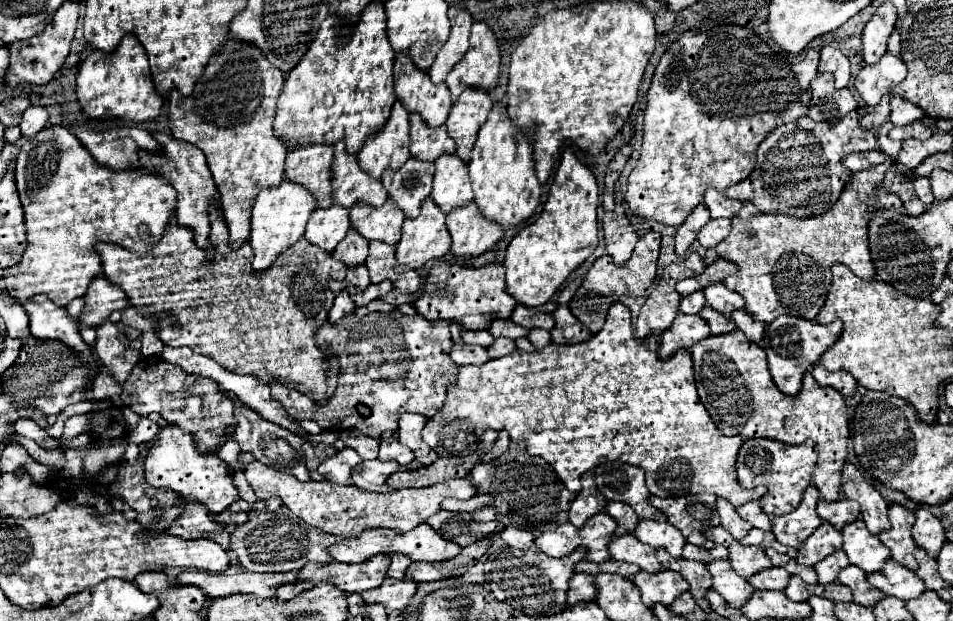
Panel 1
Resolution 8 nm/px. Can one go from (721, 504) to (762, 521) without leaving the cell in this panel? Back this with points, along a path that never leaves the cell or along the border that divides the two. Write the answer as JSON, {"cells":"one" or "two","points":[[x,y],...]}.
{"cells":"two","points":[[736,508],[738,515],[740,515],[742,519],[748,521],[748,523],[753,528]]}

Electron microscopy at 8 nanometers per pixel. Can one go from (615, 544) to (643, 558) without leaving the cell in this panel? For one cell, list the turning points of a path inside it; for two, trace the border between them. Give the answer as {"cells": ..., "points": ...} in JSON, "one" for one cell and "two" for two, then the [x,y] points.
{"cells":"one","points":[[630,556]]}

